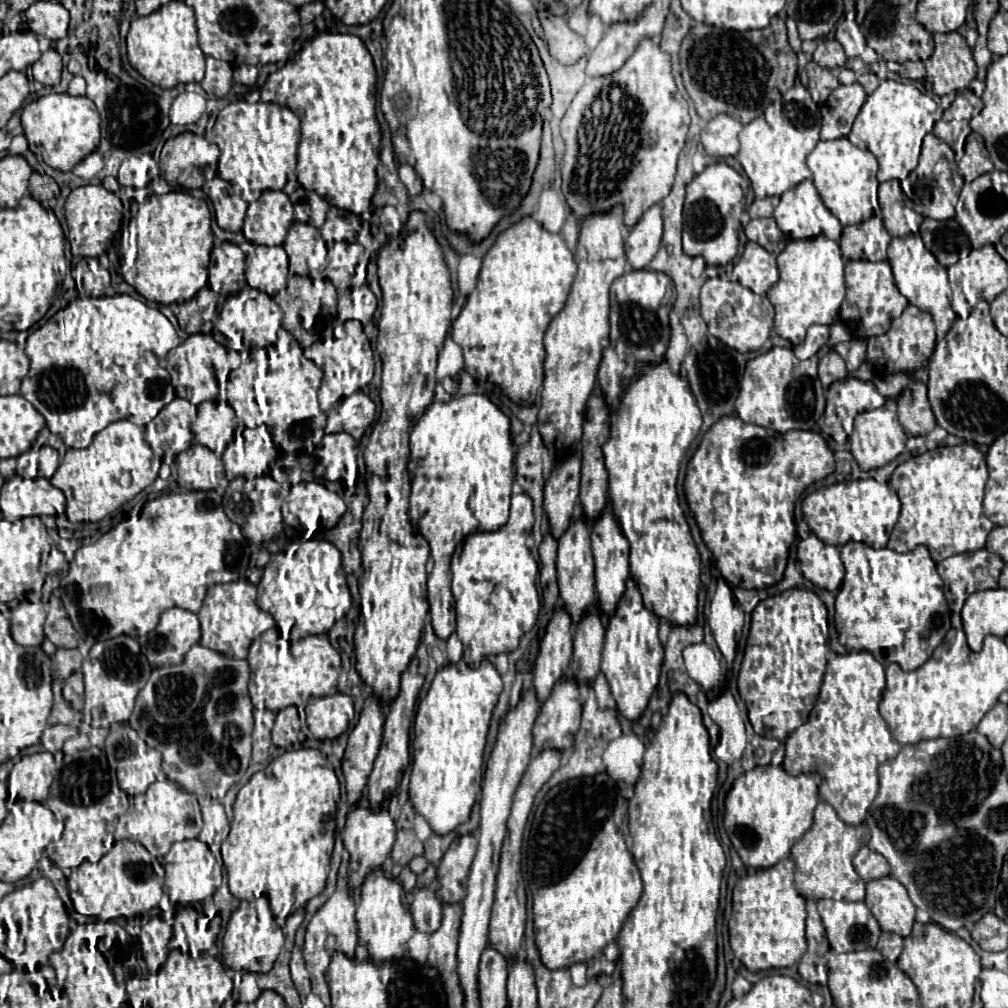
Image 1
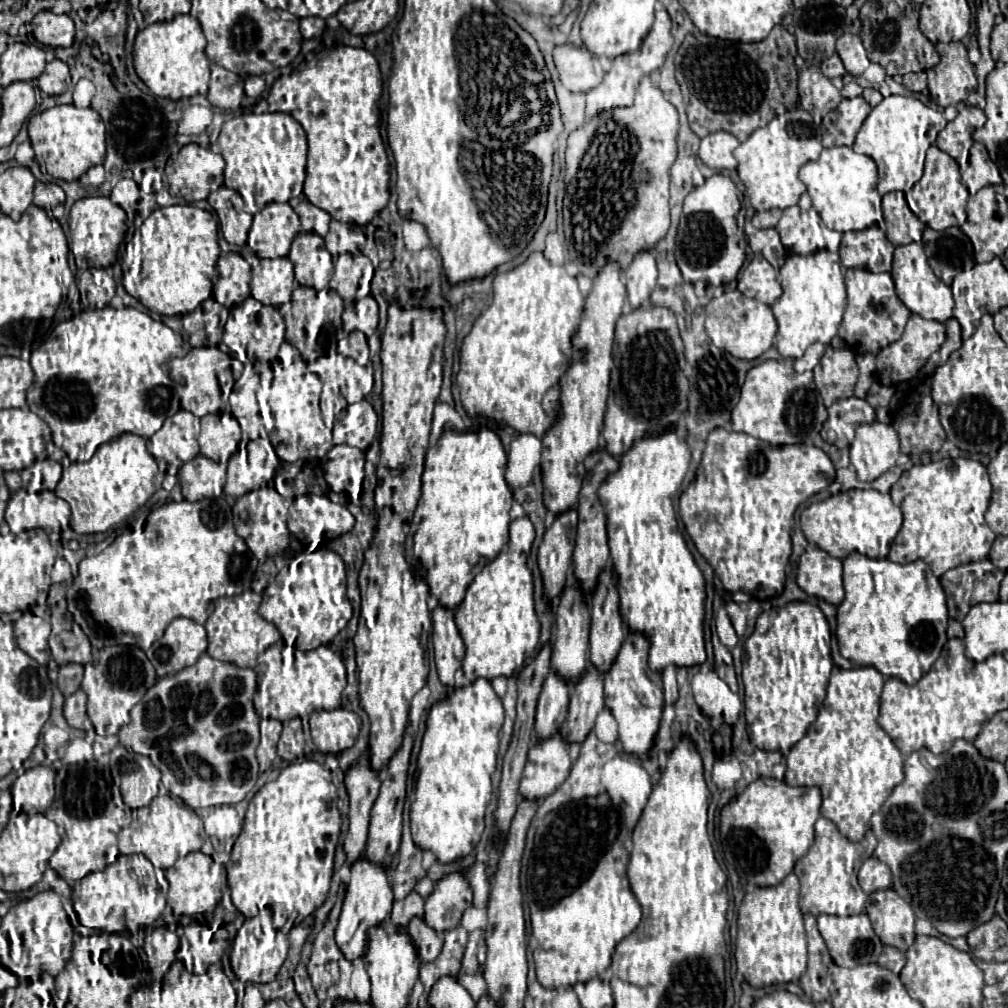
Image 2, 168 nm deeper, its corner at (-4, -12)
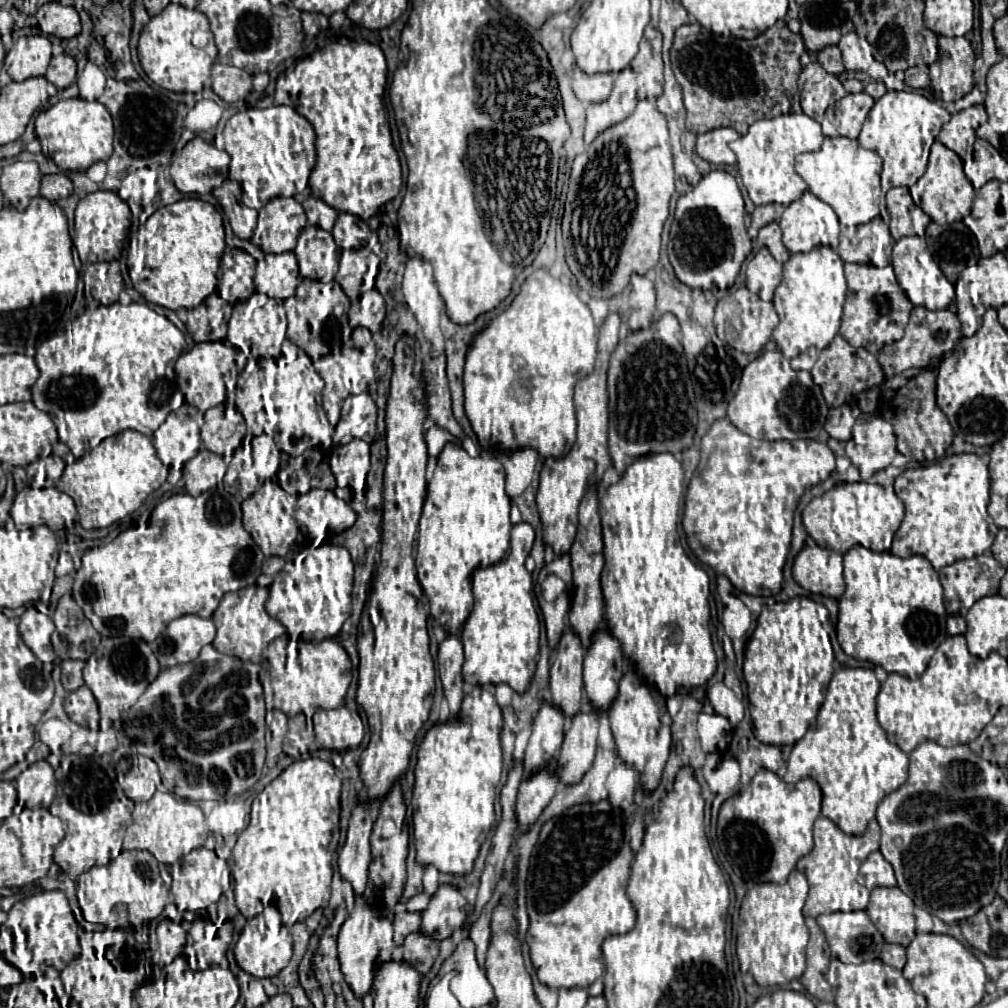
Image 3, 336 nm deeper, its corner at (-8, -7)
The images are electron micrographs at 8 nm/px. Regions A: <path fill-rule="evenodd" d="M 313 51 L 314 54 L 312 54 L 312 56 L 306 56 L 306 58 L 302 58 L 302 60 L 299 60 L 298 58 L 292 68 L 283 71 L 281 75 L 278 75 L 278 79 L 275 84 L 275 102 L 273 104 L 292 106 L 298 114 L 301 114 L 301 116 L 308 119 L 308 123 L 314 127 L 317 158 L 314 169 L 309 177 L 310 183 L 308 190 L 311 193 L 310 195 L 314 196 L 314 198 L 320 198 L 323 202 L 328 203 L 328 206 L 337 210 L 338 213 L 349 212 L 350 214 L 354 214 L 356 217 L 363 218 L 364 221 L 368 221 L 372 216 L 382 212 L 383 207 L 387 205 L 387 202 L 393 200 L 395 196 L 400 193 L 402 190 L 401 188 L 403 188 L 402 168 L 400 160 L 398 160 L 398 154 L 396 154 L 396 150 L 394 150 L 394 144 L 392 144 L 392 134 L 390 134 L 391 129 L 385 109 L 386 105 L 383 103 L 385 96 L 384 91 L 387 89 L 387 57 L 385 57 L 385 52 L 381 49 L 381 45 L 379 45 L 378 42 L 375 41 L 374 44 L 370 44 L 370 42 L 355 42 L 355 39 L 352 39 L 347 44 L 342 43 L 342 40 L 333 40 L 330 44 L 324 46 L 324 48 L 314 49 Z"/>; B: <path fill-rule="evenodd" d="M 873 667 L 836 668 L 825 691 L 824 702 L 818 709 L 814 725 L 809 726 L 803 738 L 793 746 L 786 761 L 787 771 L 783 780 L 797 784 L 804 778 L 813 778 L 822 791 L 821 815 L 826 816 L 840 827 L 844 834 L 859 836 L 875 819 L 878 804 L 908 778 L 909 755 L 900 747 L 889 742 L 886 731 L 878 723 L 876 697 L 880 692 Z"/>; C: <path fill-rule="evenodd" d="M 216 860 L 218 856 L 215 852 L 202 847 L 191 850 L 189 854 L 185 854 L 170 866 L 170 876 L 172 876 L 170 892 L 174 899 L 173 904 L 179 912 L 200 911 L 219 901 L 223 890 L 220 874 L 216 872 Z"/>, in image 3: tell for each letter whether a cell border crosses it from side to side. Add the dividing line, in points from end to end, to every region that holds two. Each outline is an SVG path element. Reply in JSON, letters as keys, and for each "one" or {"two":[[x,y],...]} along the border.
{"A":"one","B":"one","C":"one"}

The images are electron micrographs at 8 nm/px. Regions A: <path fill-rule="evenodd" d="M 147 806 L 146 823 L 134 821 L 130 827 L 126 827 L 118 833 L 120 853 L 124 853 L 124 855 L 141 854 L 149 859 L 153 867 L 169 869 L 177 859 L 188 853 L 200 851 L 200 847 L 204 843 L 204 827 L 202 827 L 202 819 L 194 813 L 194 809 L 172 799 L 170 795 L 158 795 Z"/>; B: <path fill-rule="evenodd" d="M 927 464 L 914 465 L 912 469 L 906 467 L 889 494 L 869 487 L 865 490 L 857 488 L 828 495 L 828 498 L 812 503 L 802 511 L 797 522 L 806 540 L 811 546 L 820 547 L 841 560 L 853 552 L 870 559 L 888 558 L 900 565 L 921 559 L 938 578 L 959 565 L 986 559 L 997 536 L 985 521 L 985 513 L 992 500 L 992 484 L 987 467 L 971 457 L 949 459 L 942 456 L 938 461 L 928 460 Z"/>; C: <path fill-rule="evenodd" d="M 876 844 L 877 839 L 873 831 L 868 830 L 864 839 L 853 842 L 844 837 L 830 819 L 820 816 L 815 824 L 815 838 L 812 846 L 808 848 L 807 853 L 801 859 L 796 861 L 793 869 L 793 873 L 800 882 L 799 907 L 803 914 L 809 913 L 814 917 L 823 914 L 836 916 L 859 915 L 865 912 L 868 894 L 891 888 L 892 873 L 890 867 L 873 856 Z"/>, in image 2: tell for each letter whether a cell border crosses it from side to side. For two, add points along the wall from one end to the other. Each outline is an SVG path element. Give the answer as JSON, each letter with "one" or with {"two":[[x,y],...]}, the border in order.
{"A":"one","B":{"two":[[889,493],[890,498],[900,507],[902,522],[892,539],[887,551],[887,557]]},"C":{"two":[[872,856],[859,867],[856,876],[857,883],[867,894]]}}

